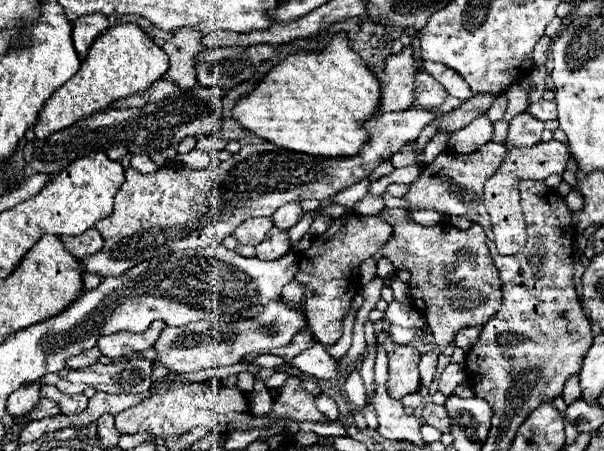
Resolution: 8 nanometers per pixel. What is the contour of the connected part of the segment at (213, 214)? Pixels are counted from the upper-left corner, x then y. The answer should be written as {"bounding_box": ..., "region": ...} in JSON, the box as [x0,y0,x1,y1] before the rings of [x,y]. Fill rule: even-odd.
{"bounding_box":[81,108,433,278],"region":[[[409,108],[371,118],[363,124],[369,138],[355,156],[323,158],[261,142],[241,146],[237,154],[205,170],[169,164],[157,172],[139,174],[127,168],[111,216],[95,224],[105,240],[103,250],[81,258],[81,264],[85,272],[101,278],[119,276],[139,262],[161,254],[219,244],[247,218],[273,216],[273,212],[287,202],[301,202],[305,198],[323,200],[367,178],[381,162],[399,152],[403,144],[417,140],[423,126],[431,120],[433,112],[425,108]]]}

